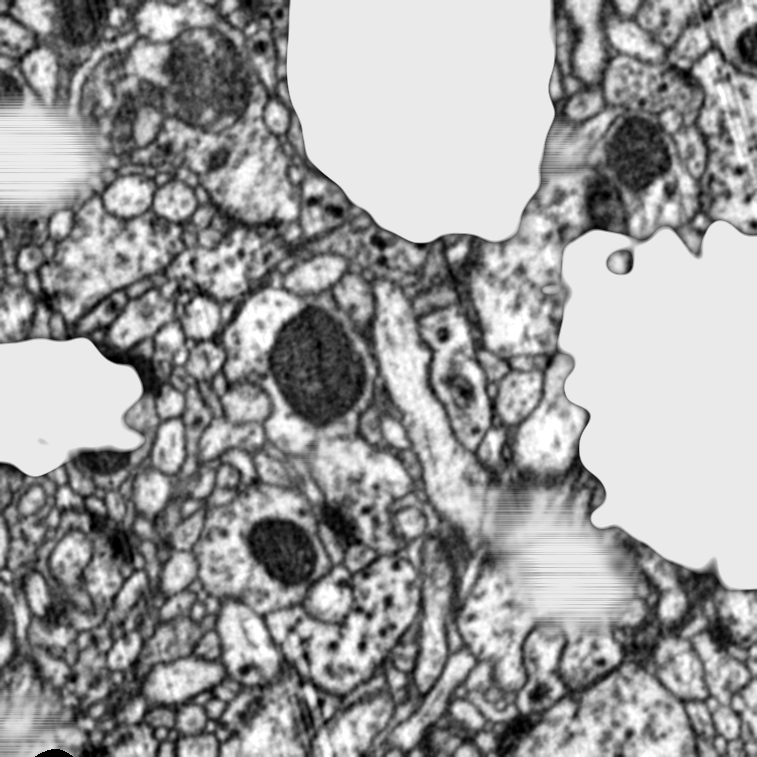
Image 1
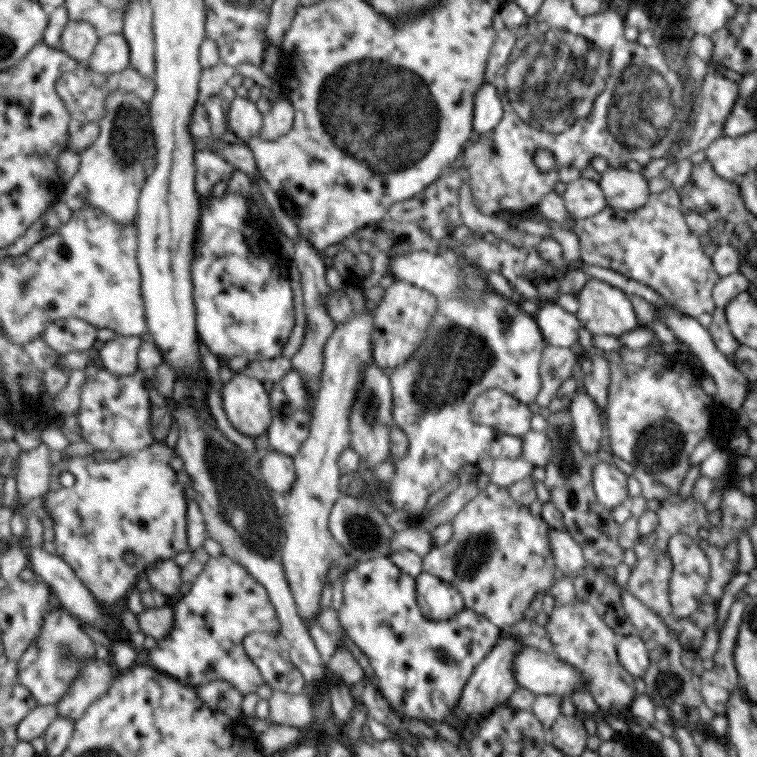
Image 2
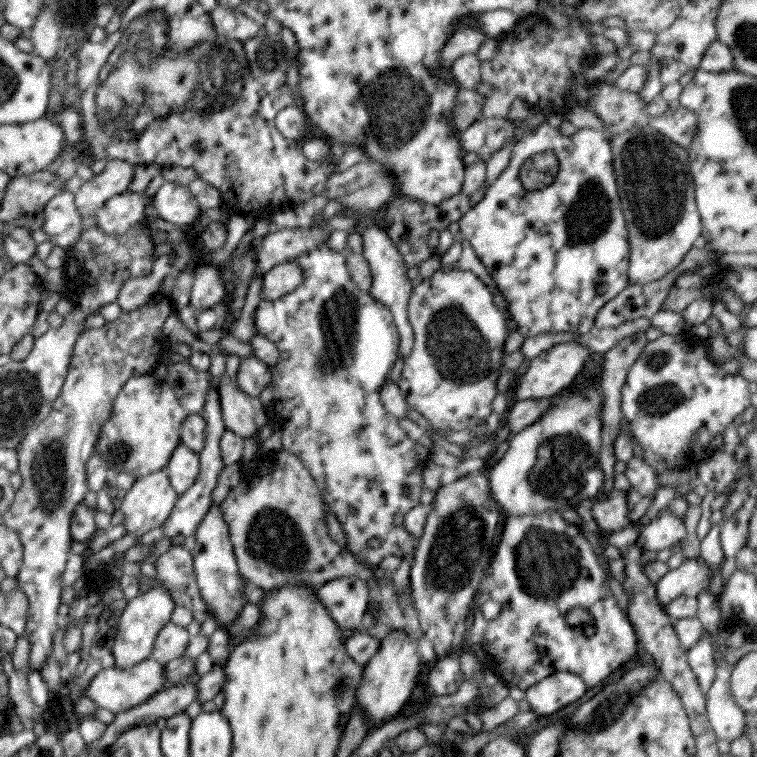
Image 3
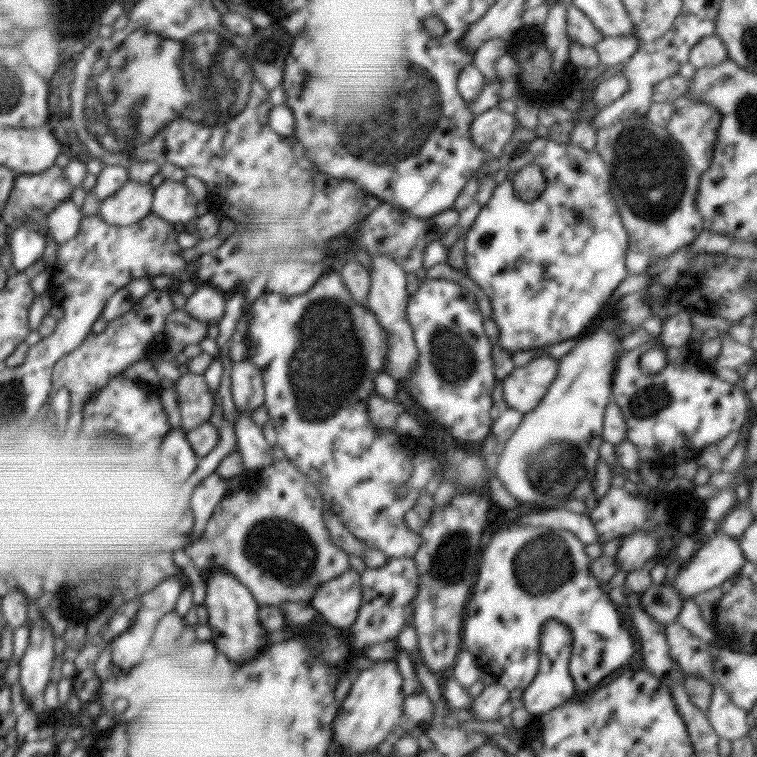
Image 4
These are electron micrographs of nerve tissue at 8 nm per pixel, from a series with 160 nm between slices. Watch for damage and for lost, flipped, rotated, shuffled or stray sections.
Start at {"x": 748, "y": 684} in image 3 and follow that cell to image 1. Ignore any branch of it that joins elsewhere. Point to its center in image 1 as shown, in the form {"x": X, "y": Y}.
{"x": 722, "y": 675}

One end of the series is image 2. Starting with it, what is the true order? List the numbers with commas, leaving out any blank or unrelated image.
2, 1, 4, 3

